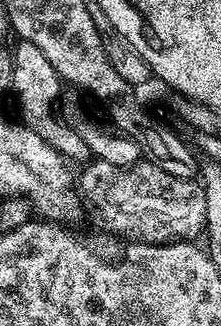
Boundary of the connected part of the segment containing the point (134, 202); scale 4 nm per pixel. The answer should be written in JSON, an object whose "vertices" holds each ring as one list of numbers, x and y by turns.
{"vertices":[[95,158,87,162,76,185,89,206,89,211,107,228,109,234,125,237,127,240,146,242,149,245,162,245,169,241,195,240,205,230,205,191,193,178,171,175,149,159,143,159,128,168]]}

